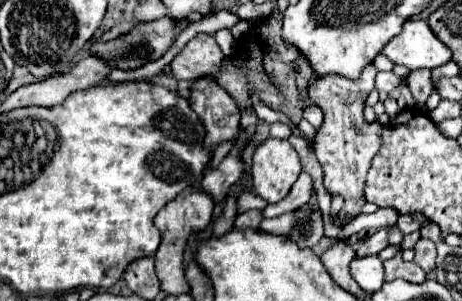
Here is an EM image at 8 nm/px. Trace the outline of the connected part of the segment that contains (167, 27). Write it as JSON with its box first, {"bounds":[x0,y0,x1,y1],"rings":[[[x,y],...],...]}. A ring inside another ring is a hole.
{"bounds":[91,17,191,69],"rings":[[[163,17],[163,19],[157,19],[157,21],[151,21],[151,23],[141,23],[137,25],[135,29],[131,29],[127,35],[121,35],[117,39],[111,39],[107,43],[95,43],[91,47],[91,53],[95,55],[101,55],[105,61],[109,61],[113,67],[119,67],[119,69],[137,69],[141,65],[145,65],[147,61],[155,61],[159,59],[161,55],[165,55],[169,51],[169,47],[175,43],[177,35],[183,31],[183,27],[187,27],[191,21],[185,19],[185,21],[173,21],[171,17]]]}

